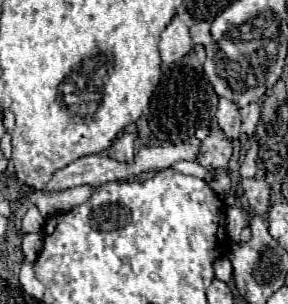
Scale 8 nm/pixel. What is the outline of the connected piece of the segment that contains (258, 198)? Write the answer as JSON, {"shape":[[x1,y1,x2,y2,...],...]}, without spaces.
{"shape":[[241,179,243,193,249,199,249,207,257,215,265,215,269,209,269,185,265,179]]}

